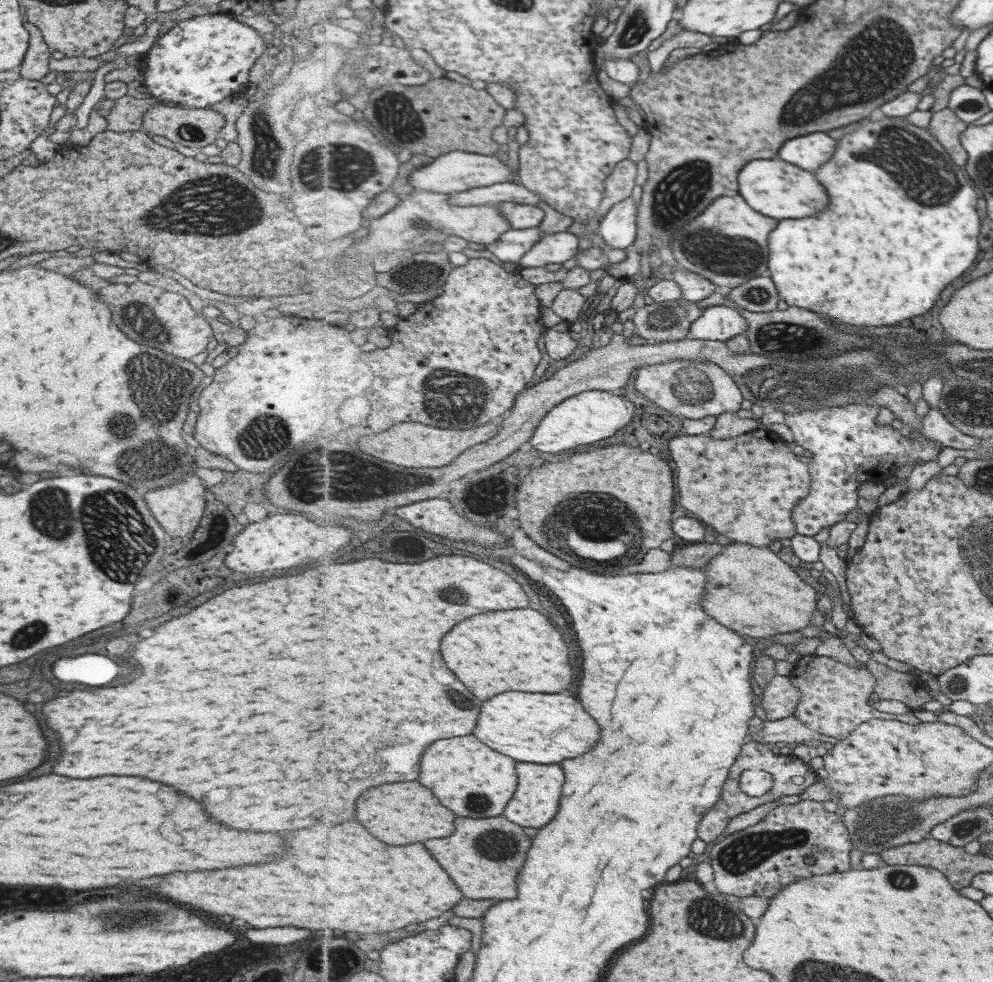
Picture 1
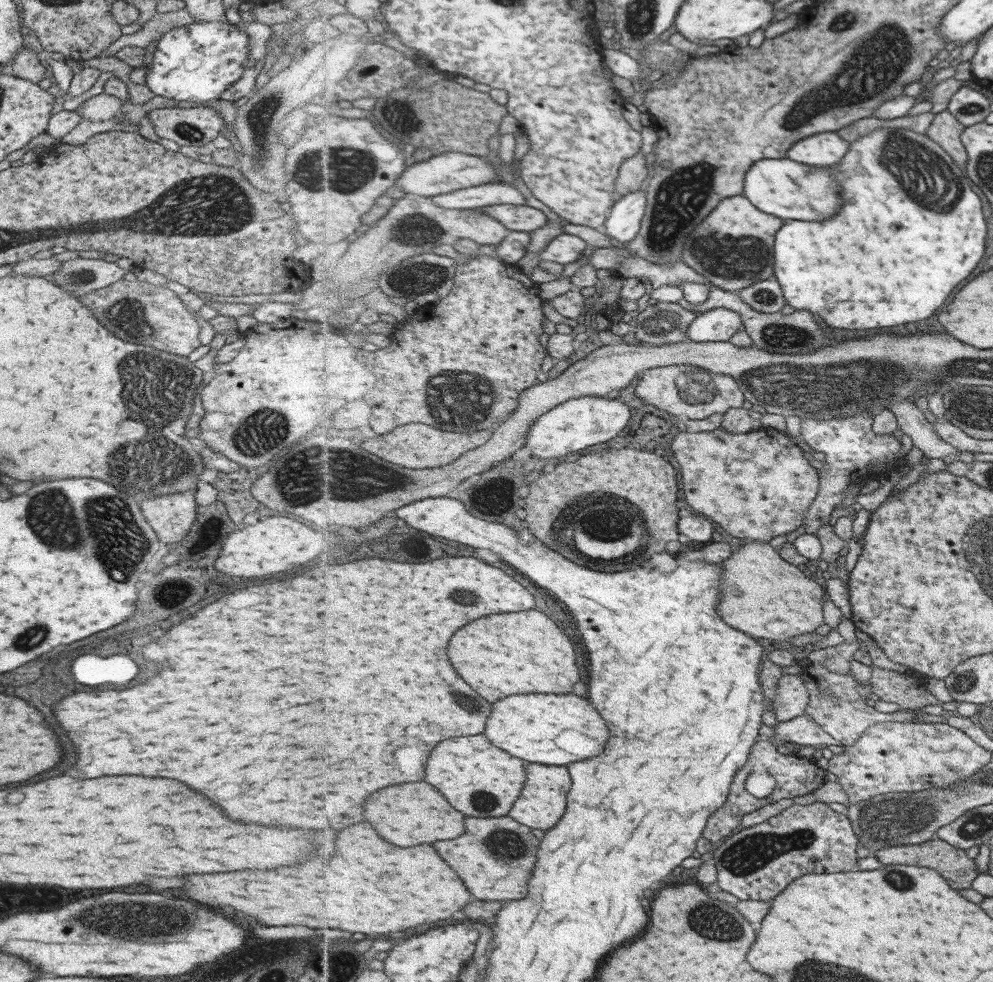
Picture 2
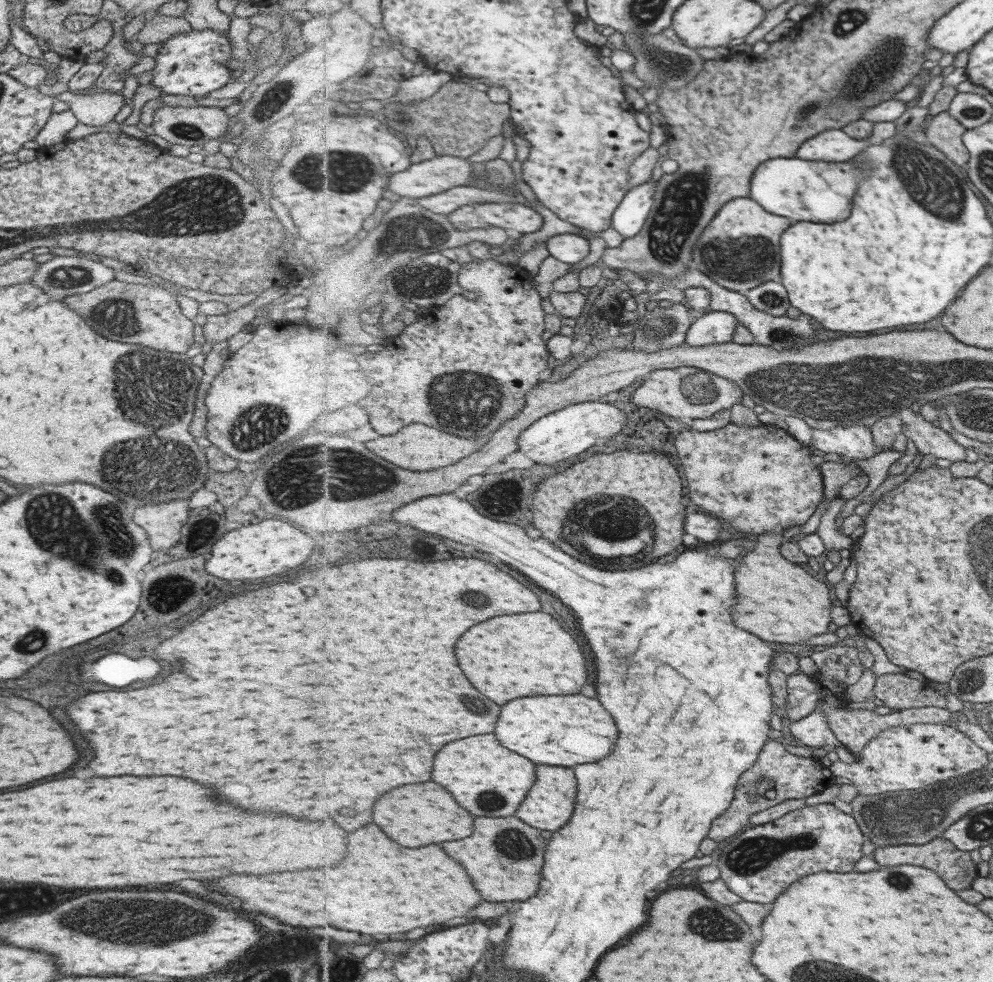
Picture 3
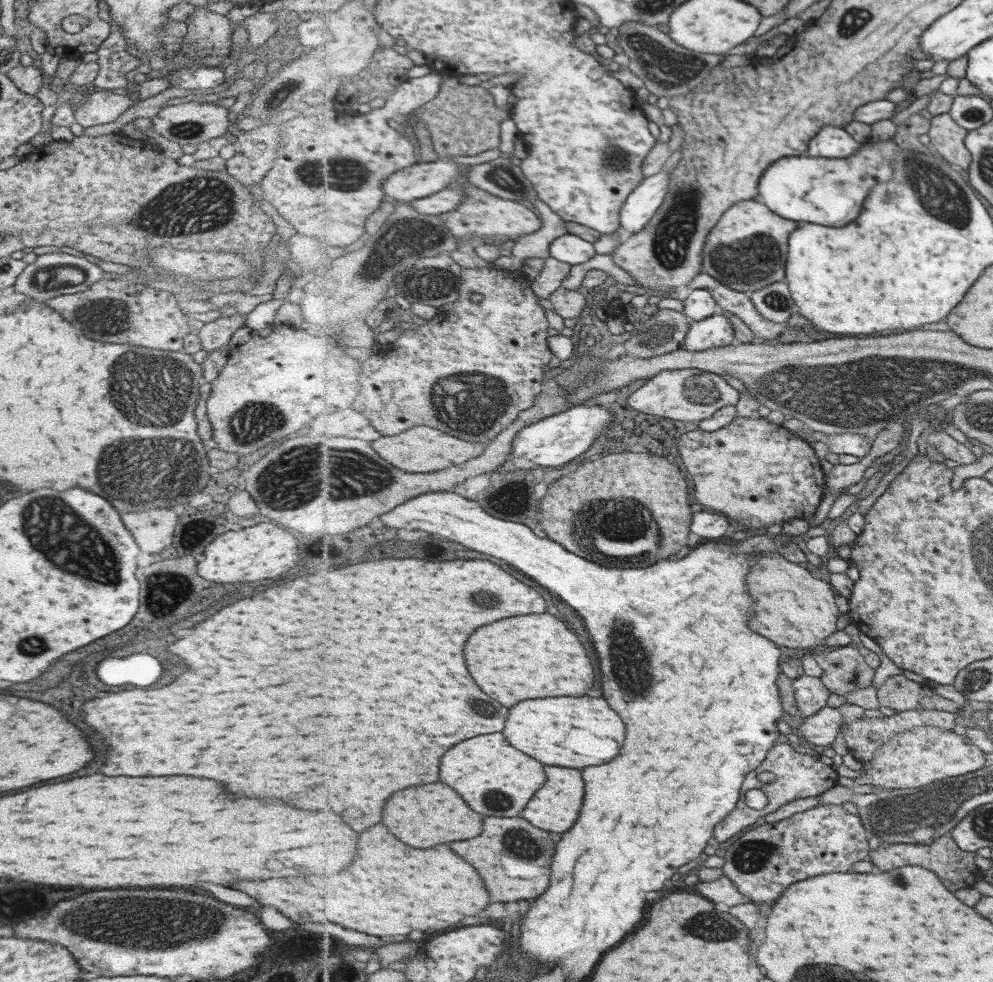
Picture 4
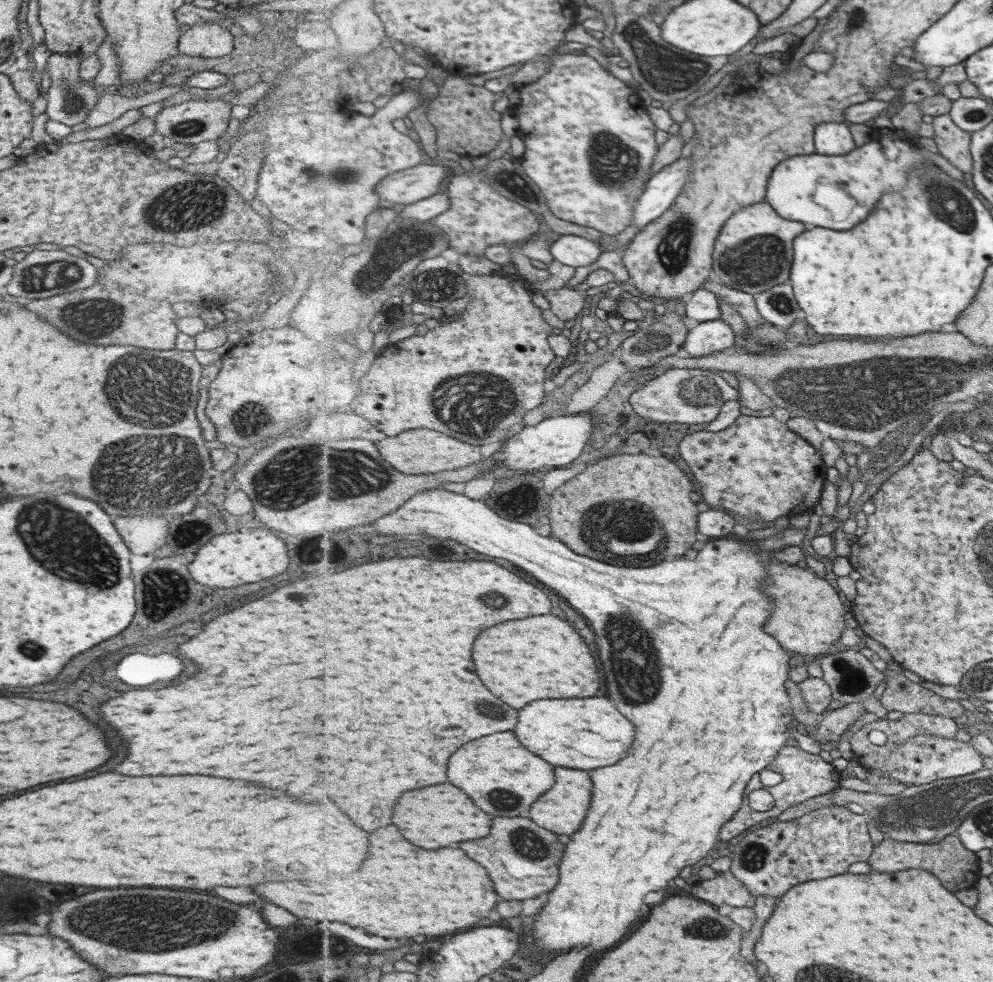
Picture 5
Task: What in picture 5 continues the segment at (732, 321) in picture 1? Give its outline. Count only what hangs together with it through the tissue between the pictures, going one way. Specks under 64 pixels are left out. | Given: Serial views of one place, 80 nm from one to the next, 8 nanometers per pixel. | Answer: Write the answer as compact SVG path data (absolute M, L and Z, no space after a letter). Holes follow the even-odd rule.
M721 319L707 320L688 331L683 348L690 356L709 356L736 345L737 334Z

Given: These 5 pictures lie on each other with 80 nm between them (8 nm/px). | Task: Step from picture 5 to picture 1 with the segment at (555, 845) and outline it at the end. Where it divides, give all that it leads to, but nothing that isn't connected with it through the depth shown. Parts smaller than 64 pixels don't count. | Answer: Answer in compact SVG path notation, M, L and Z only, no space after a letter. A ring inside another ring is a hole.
M504 814L497 818L477 818L477 820L459 818L455 836L425 842L427 848L433 852L433 856L453 876L463 894L473 900L517 898L517 876L523 864L527 862L531 838L525 834L523 826L507 819Z

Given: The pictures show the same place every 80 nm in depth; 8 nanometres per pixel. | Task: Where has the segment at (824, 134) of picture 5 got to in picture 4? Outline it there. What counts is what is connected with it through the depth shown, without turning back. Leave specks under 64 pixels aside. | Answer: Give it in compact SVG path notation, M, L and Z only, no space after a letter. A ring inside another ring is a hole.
M825 125L811 140L807 155L825 158L849 158L864 144L843 126Z

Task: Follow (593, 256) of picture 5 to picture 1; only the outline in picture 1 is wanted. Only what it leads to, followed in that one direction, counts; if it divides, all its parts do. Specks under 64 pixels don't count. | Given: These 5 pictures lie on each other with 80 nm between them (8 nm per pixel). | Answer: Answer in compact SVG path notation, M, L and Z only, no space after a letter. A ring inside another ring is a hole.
M569 230L545 235L525 257L517 262L522 268L543 267L545 264L564 264L579 253L581 244Z

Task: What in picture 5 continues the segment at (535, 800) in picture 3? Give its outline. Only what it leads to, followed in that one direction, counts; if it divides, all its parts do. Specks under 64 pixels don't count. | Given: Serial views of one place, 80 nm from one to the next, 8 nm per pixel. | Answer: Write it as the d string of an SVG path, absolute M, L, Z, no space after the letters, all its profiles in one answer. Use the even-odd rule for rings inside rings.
M557 768L557 784L530 808L529 818L537 825L557 832L557 834L575 834L583 826L593 800L593 780L589 772L573 770L573 768Z

